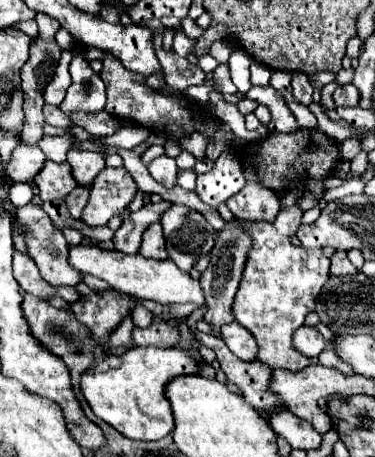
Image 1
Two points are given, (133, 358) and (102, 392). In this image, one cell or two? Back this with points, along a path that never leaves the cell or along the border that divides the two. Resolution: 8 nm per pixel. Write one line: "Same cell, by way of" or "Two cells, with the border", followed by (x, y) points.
Same cell, by way of (130, 384)

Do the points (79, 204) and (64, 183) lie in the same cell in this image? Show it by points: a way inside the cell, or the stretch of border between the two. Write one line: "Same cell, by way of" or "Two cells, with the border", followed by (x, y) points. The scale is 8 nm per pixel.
Two cells, with the border (65, 200), (66, 197), (76, 187), (78, 187), (79, 184)

